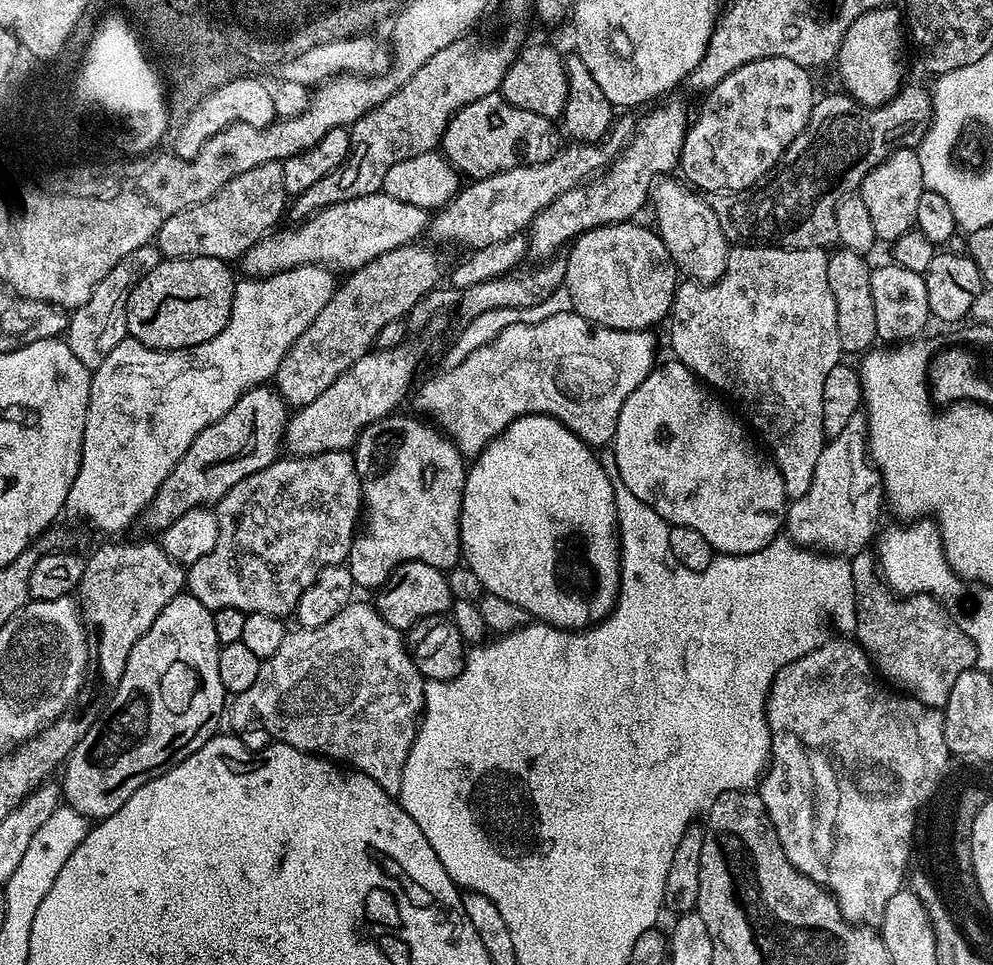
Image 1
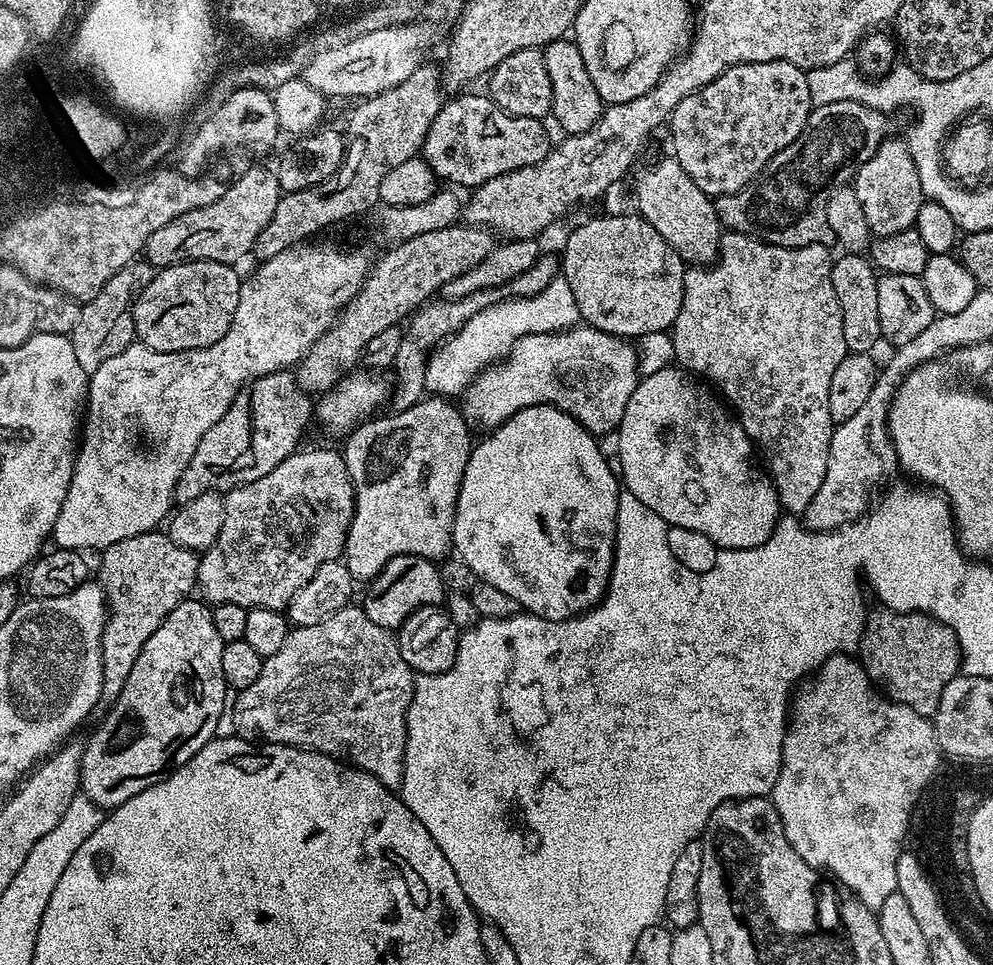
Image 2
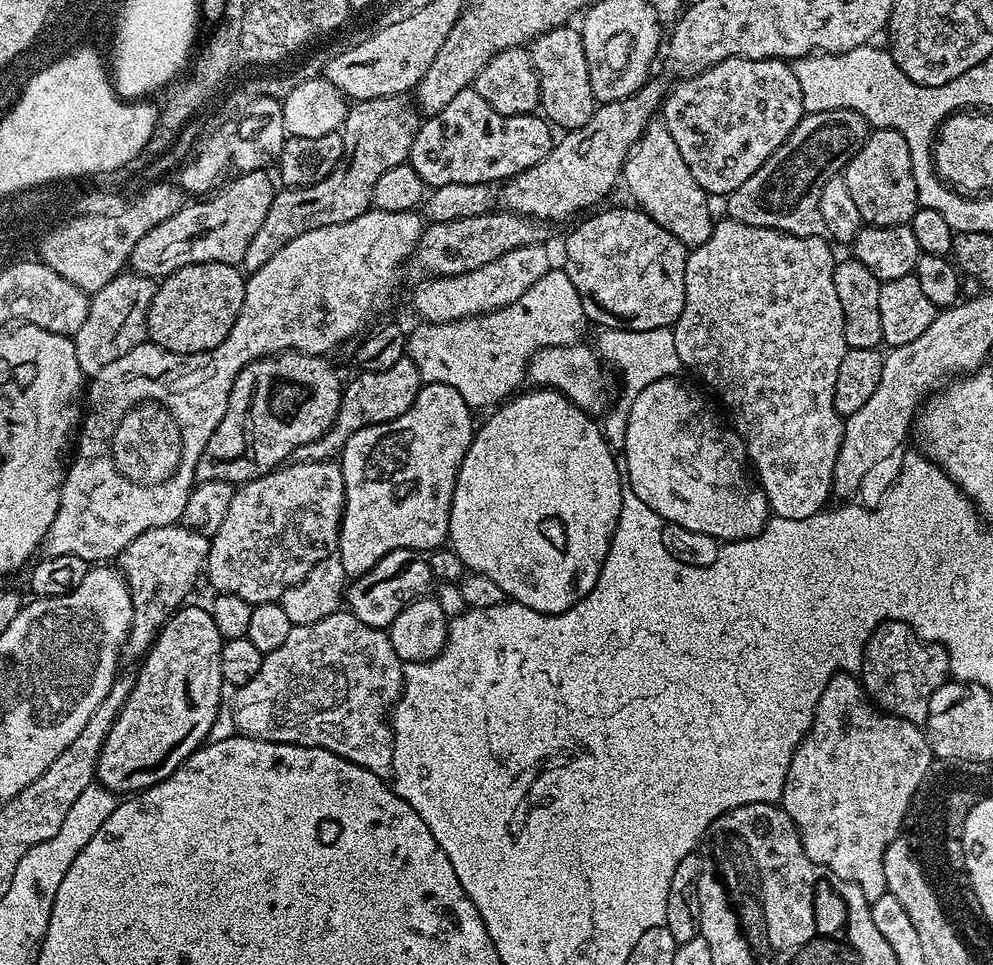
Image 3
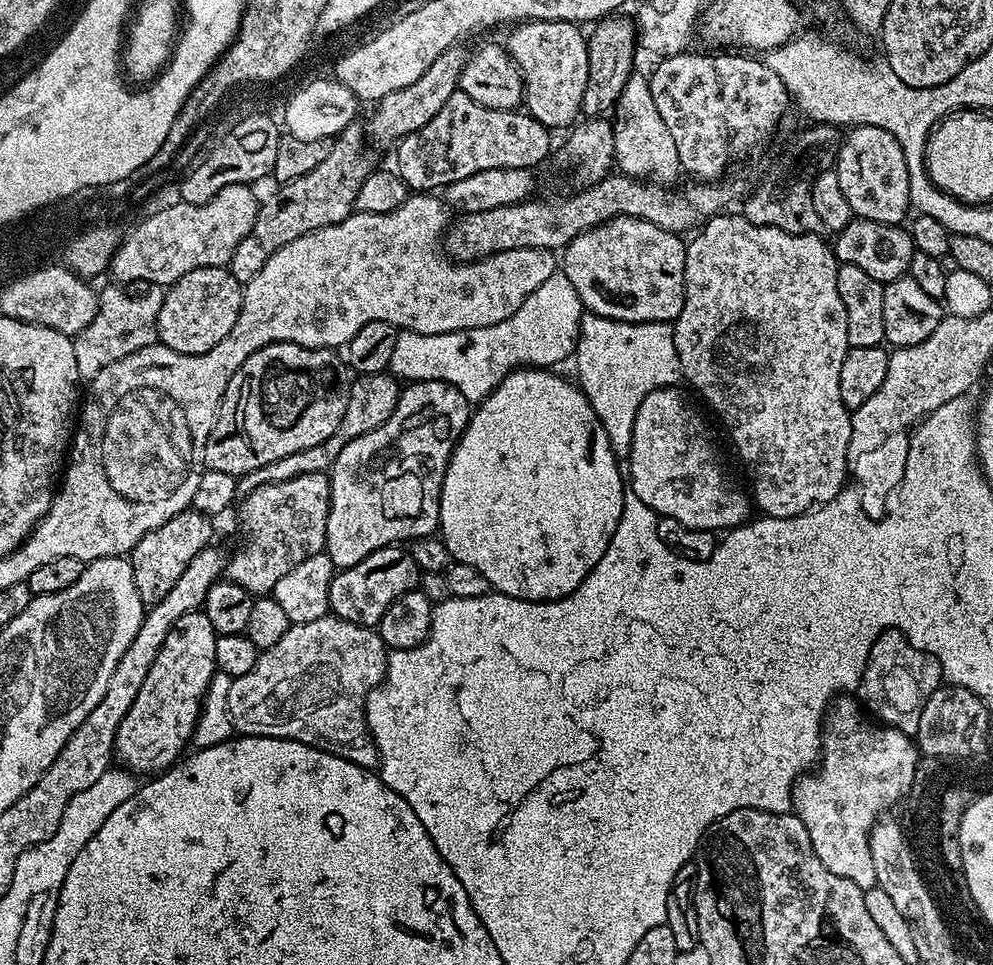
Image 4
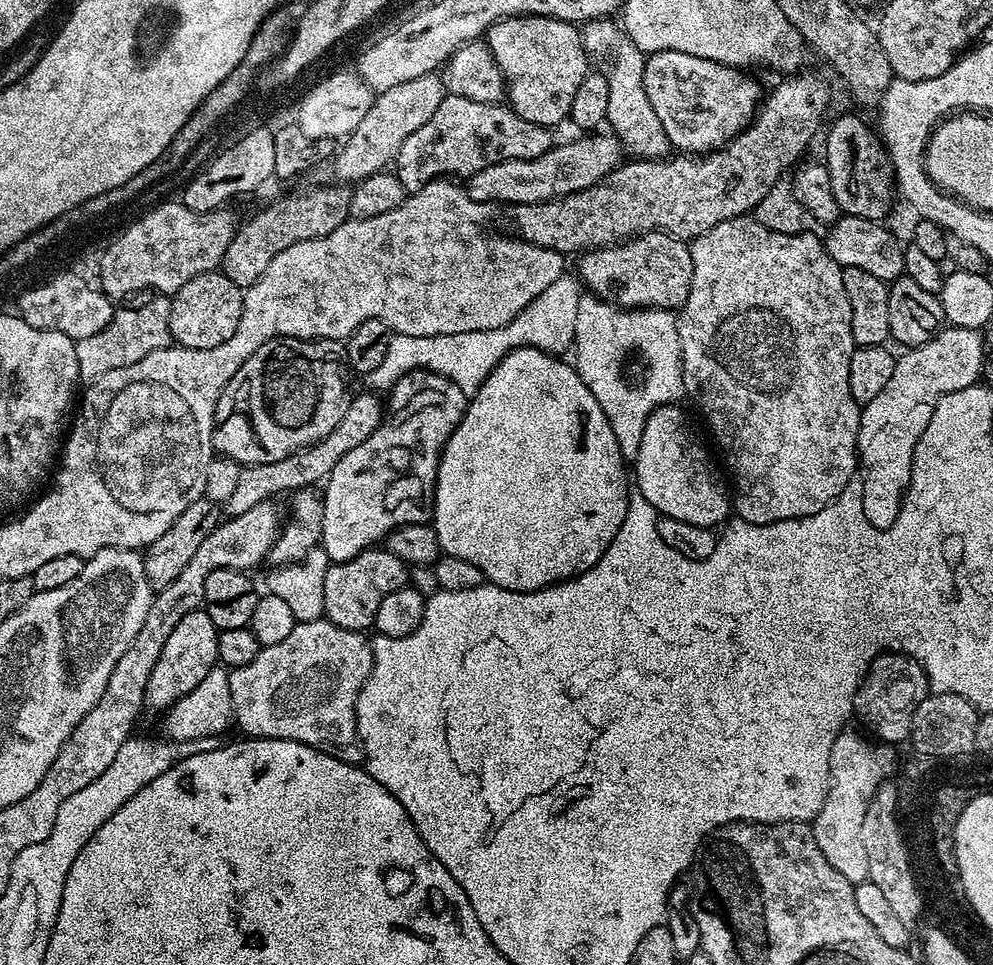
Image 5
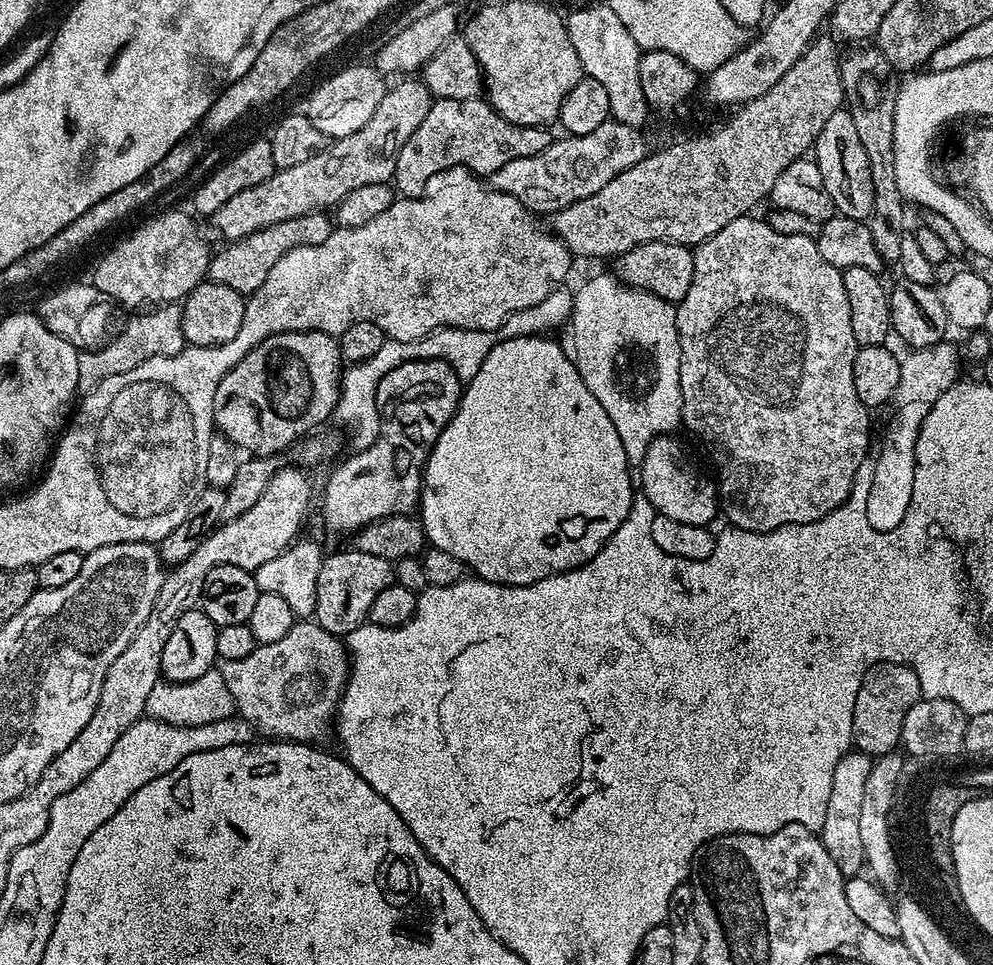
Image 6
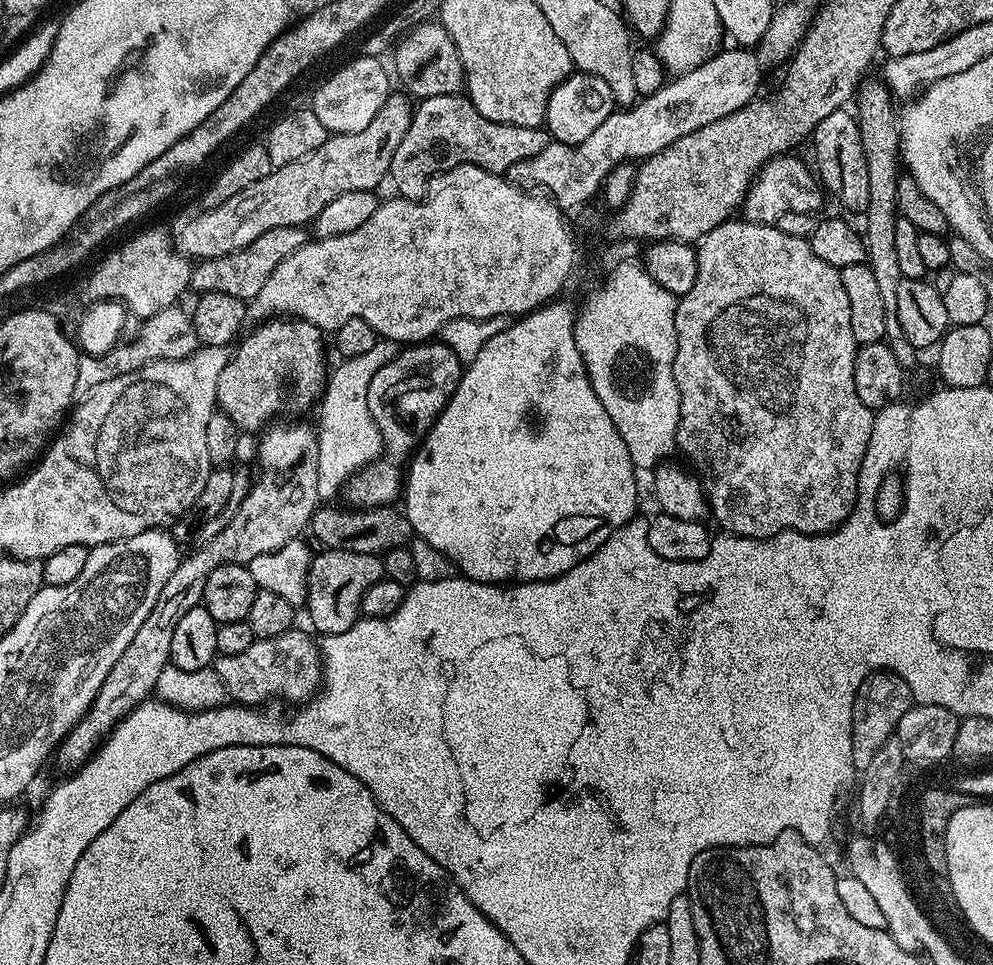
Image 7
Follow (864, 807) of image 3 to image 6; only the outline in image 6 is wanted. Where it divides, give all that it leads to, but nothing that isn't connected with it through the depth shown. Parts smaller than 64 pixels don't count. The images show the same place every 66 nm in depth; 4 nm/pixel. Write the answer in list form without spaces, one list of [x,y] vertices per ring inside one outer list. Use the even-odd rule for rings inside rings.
[[[849,750],[834,768],[834,786],[830,790],[830,802],[826,810],[826,822],[822,829],[822,839],[830,858],[845,876],[861,875],[865,867],[862,848],[862,834],[858,831],[858,814],[862,810],[864,783],[872,773],[873,757],[859,750]]]

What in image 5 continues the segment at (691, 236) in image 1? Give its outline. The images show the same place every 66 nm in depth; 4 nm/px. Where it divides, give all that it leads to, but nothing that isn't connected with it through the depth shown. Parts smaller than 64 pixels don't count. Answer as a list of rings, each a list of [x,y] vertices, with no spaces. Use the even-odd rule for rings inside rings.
[[[612,18],[587,21],[582,28],[582,39],[584,51],[589,57],[608,56],[606,75],[610,102],[606,106],[606,124],[607,127],[612,127],[609,128],[611,135],[620,139],[620,145],[629,157],[642,160],[667,157],[670,145],[666,138],[666,130],[662,130],[662,122],[658,122],[658,114],[654,114],[654,106],[650,106],[650,98],[646,98],[646,86],[642,82],[645,53],[641,52],[623,27]]]

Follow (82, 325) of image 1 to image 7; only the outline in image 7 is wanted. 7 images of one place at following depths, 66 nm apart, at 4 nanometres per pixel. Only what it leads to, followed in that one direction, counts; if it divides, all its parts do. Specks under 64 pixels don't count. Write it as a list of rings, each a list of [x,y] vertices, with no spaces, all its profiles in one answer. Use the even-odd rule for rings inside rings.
[[[180,306],[158,310],[158,314],[147,317],[141,324],[144,325],[141,326],[140,333],[129,344],[117,343],[101,356],[81,355],[78,362],[77,397],[83,398],[98,386],[102,386],[102,382],[110,382],[122,374],[137,372],[145,364],[152,364],[155,360],[181,360],[195,354],[198,341],[192,318],[187,311],[183,312]]]

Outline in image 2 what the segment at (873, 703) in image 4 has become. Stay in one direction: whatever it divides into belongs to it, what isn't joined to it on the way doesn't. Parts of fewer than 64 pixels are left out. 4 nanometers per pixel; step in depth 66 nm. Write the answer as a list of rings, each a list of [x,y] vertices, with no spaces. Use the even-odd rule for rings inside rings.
[[[876,606],[873,612],[871,609],[867,613],[858,659],[866,674],[872,679],[872,683],[889,700],[910,706],[910,710],[929,718],[935,717],[938,702],[942,698],[942,690],[946,690],[946,682],[950,682],[962,672],[960,643],[950,628],[922,612],[895,612],[883,606]]]

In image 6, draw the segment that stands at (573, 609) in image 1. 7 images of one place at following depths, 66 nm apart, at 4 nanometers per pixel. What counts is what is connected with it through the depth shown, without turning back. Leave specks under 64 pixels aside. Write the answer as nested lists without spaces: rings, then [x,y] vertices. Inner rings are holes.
[[[533,334],[530,336],[515,336],[509,340],[500,340],[486,354],[478,374],[463,385],[460,394],[460,404],[456,408],[454,418],[438,434],[434,446],[430,450],[428,460],[424,464],[424,483],[420,485],[420,503],[418,519],[424,527],[424,539],[438,550],[446,550],[446,554],[454,554],[465,569],[472,568],[477,577],[489,580],[495,584],[533,584],[542,582],[542,578],[557,576],[580,568],[622,526],[622,518],[630,510],[634,499],[634,472],[628,469],[628,452],[624,449],[621,429],[610,422],[606,410],[590,394],[586,382],[582,382],[582,374],[578,374],[576,361],[558,341],[552,340],[548,334]]]

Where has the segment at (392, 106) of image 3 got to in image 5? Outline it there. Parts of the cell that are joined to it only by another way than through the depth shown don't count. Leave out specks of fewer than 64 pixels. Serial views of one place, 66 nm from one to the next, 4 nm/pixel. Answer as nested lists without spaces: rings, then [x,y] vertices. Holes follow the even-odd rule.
[[[327,182],[321,188],[300,188],[281,200],[265,206],[261,212],[256,212],[248,221],[241,223],[230,246],[226,248],[222,271],[234,286],[248,289],[262,274],[266,274],[266,266],[286,250],[286,246],[294,246],[298,242],[306,242],[314,238],[322,238],[349,219],[348,203],[352,197],[351,191]],[[336,187],[336,188],[335,188]]]

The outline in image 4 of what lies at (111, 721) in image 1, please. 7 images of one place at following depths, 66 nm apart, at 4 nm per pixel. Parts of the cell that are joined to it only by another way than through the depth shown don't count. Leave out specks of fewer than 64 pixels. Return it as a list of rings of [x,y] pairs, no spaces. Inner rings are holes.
[[[203,610],[182,614],[182,618],[174,622],[170,634],[166,634],[166,642],[162,642],[162,650],[158,650],[158,658],[154,658],[154,666],[150,666],[150,674],[146,674],[146,682],[142,682],[142,690],[138,690],[138,698],[134,698],[134,706],[126,710],[126,718],[122,718],[122,726],[118,726],[116,731],[114,756],[127,771],[159,774],[181,759],[183,748],[189,747],[193,739],[205,696],[214,684],[212,676],[217,675],[214,658],[216,638],[214,626],[210,626],[210,618],[206,618]]]

